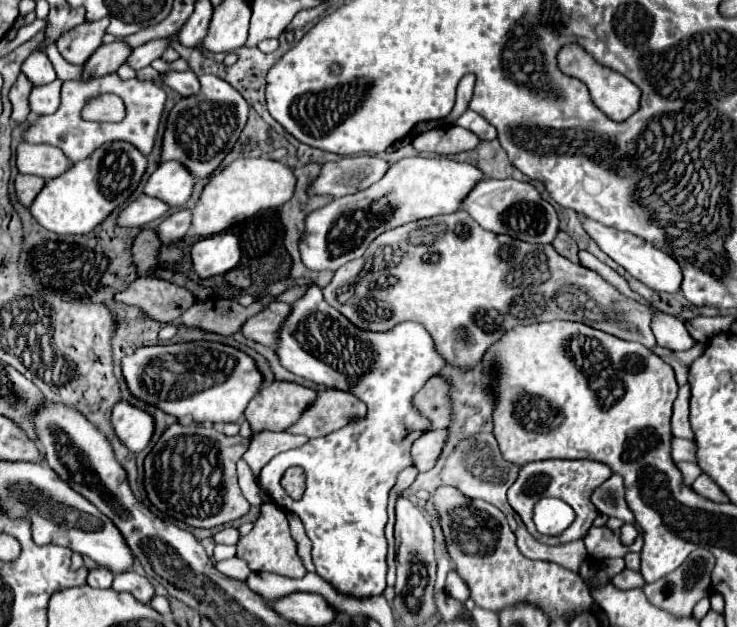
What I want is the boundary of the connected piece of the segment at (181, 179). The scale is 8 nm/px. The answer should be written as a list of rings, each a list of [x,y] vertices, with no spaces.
[[[169,160],[169,162],[163,162],[151,174],[143,192],[155,198],[161,198],[169,206],[183,206],[191,198],[195,182],[197,178],[191,176],[191,172],[183,168],[183,164],[179,164],[177,160]]]

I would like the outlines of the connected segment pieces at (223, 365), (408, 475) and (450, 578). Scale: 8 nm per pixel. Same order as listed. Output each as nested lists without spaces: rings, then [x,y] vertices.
[[[209,340],[143,346],[135,354],[125,356],[121,366],[127,386],[137,398],[177,418],[191,416],[195,422],[241,424],[247,404],[263,384],[263,374],[251,356],[233,346]]]
[[[411,466],[411,468],[407,468],[407,470],[403,470],[403,472],[399,474],[397,484],[395,484],[395,488],[391,490],[391,496],[389,496],[389,498],[395,502],[395,500],[401,496],[401,492],[413,484],[413,480],[417,478],[417,474],[419,474],[419,470],[417,470],[417,468],[413,468],[413,466]]]
[[[453,570],[447,574],[447,586],[445,586],[445,592],[447,592],[449,596],[461,600],[461,602],[465,602],[467,596],[469,596],[467,584],[465,584],[465,582],[459,578],[459,574],[455,574]]]

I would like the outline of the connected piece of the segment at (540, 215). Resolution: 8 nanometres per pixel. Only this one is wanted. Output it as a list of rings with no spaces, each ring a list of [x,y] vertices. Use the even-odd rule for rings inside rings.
[[[483,180],[479,182],[471,196],[467,196],[467,200],[463,202],[463,210],[471,212],[471,216],[485,228],[485,230],[491,230],[495,234],[509,234],[513,238],[519,238],[519,240],[525,240],[525,242],[531,242],[531,244],[551,244],[559,232],[559,216],[555,212],[555,208],[541,198],[541,194],[537,192],[537,188],[533,184],[527,184],[527,182],[519,182],[519,180]]]

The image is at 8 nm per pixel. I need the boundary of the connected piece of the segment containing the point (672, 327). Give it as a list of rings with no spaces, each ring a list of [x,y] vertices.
[[[659,312],[657,320],[653,324],[655,324],[653,330],[655,330],[655,338],[657,338],[659,346],[671,348],[671,350],[689,350],[697,344],[697,340],[689,334],[685,324],[681,320],[677,320],[675,316]]]

